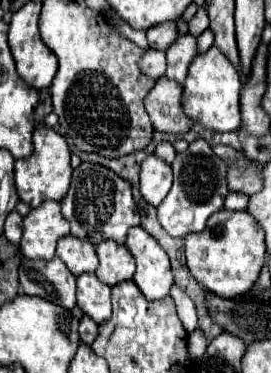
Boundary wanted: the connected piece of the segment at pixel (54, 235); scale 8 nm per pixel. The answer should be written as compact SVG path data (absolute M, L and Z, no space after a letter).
M44 202L28 212L22 230L22 254L26 258L52 260L58 240L70 234L70 224L64 220L58 202Z

